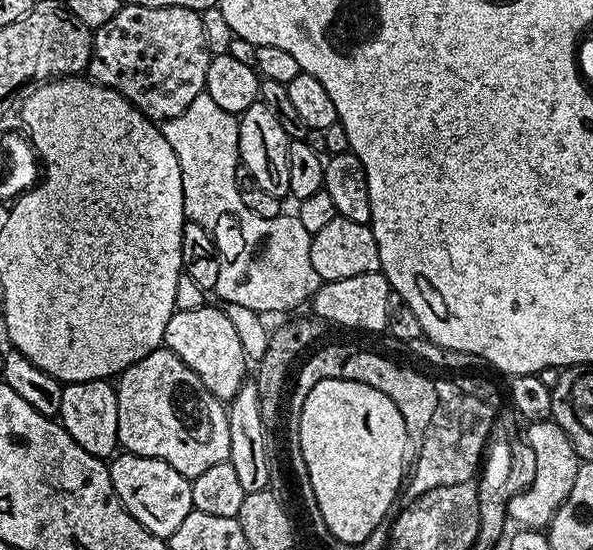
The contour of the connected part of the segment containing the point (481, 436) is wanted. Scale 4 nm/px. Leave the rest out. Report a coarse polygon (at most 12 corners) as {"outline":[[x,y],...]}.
{"outline":[[435,379],[408,500],[470,482],[496,408]]}

